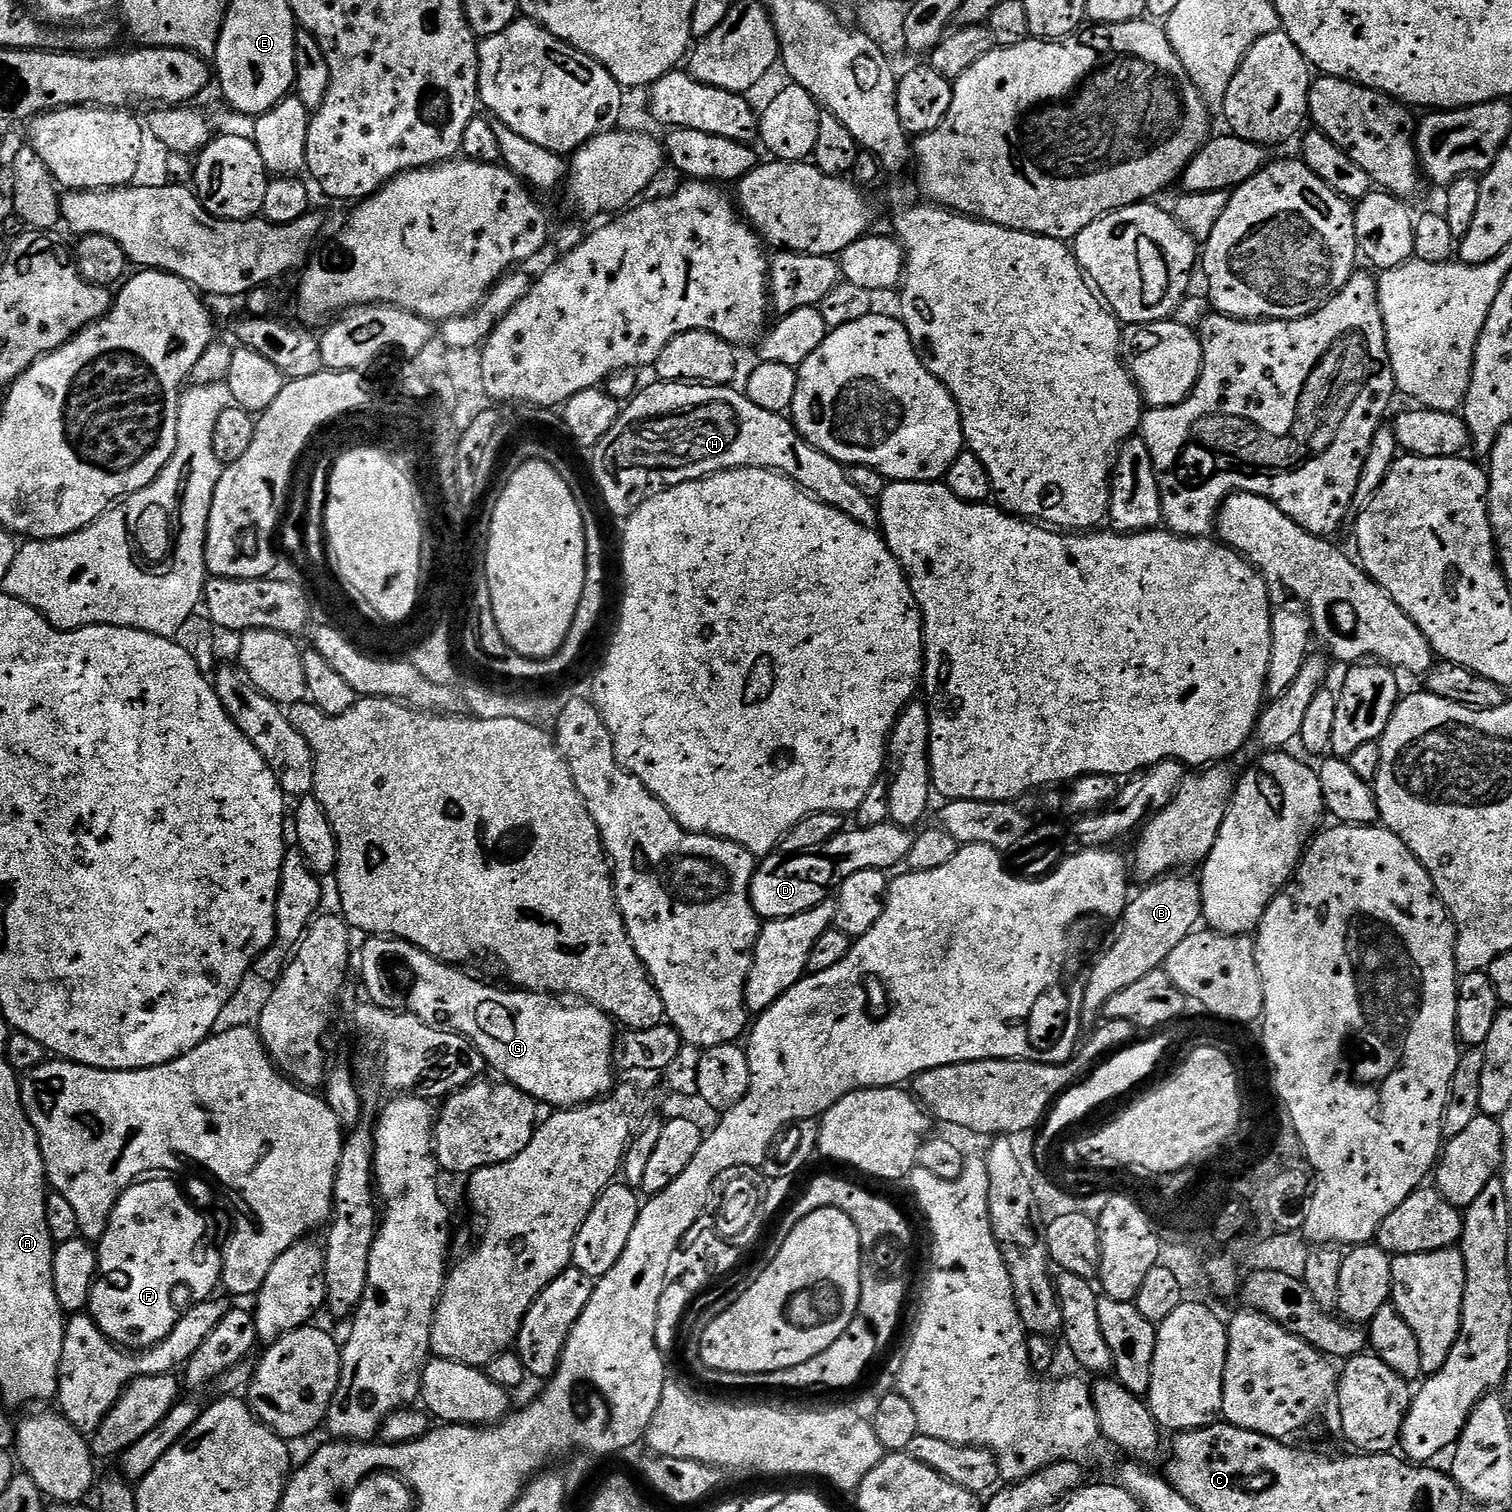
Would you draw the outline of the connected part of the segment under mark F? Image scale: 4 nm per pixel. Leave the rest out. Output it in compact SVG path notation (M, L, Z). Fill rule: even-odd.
M144 1178L139 1182L132 1184L120 1197L114 1206L114 1210L110 1214L110 1222L104 1237L98 1241L98 1255L100 1257L100 1271L96 1278L96 1285L92 1288L92 1297L88 1303L87 1311L97 1326L102 1330L104 1336L109 1336L115 1344L121 1348L129 1350L139 1350L149 1348L158 1342L162 1342L162 1338L166 1338L170 1334L170 1330L174 1330L174 1326L180 1319L188 1313L188 1311L196 1304L200 1304L203 1300L209 1299L213 1295L212 1292L222 1280L224 1270L224 1257L222 1248L215 1244L208 1237L208 1224L205 1213L199 1208L192 1208L189 1204L185 1204L178 1194L177 1187L172 1186L172 1178Z

